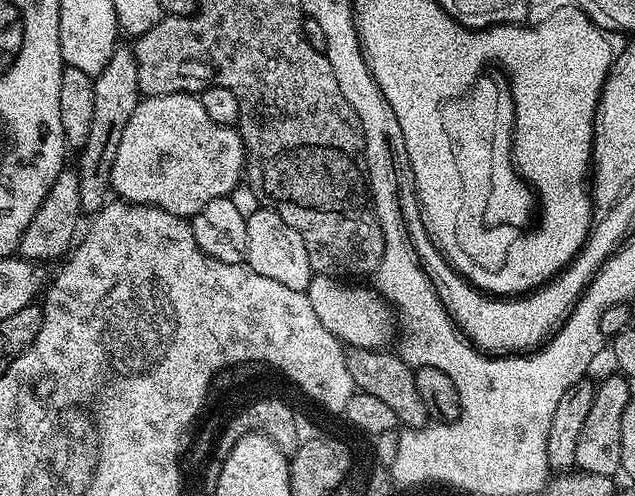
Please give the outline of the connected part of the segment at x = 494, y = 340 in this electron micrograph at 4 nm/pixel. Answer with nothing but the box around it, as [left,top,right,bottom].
[406,206,613,356]

